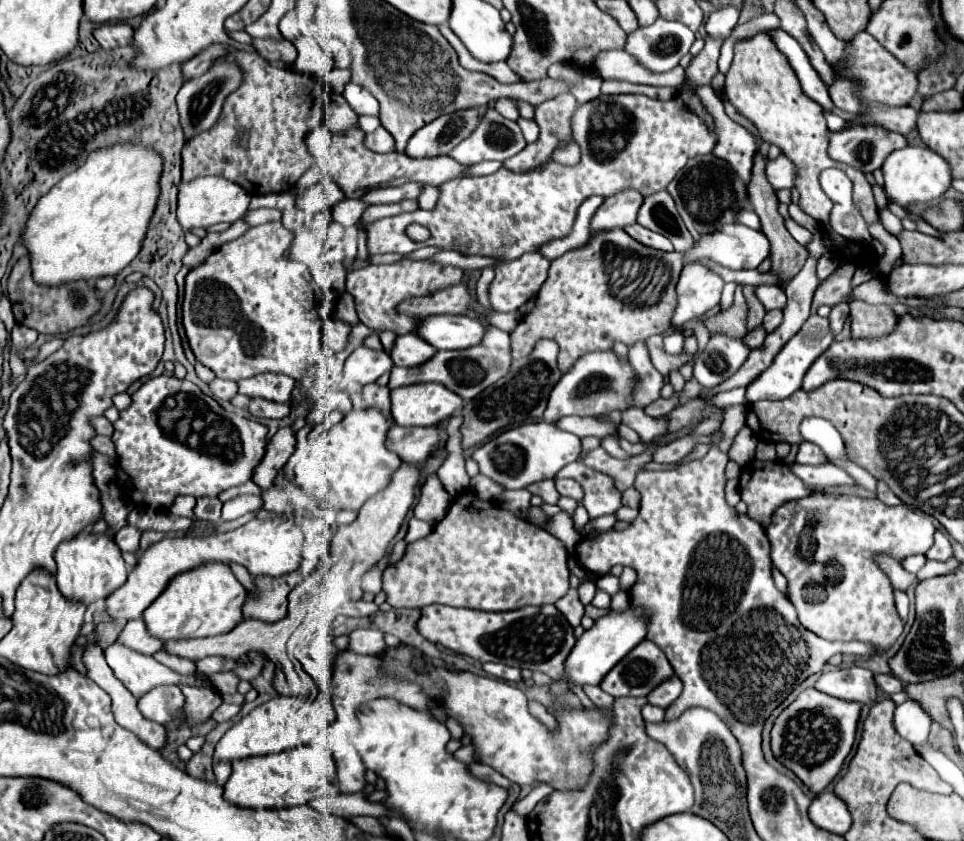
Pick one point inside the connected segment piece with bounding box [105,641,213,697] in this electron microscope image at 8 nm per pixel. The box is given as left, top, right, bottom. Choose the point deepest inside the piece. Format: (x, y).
(140, 673)

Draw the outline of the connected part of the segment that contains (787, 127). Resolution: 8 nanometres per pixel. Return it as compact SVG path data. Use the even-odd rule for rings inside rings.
M759 31L757 35L749 37L749 39L737 41L733 45L733 51L735 51L735 57L733 57L731 69L727 73L727 85L725 85L725 93L727 93L729 101L737 107L737 111L741 115L745 115L749 121L755 123L763 141L777 145L783 151L783 155L787 155L799 167L799 177L795 181L795 189L801 193L799 207L805 213L809 213L815 221L819 221L819 225L823 225L825 233L829 233L829 237L837 241L839 258L857 261L857 263L869 263L871 261L869 257L875 257L869 247L857 245L851 239L835 233L829 227L829 215L831 215L833 203L819 185L819 173L827 167L837 167L837 169L845 171L845 175L853 181L853 203L859 209L859 213L863 215L863 219L867 221L867 225L879 221L879 213L877 213L877 205L875 205L875 199L871 193L871 185L865 179L865 175L861 171L857 171L849 165L841 165L839 161L833 161L829 157L829 153L827 153L829 129L827 129L821 105L803 93L793 67L789 65L787 57L777 49L777 45L769 33Z

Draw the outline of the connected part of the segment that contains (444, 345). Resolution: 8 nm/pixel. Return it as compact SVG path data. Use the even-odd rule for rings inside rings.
M429 315L417 321L415 333L439 351L453 351L477 345L483 325L467 315Z

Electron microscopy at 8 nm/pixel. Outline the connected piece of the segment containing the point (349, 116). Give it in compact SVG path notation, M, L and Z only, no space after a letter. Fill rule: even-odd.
M333 95L329 101L329 107L325 111L325 125L333 133L341 133L341 131L353 127L355 123L357 123L357 115L353 113L353 109L349 109L349 105L345 103L345 99L341 95Z

